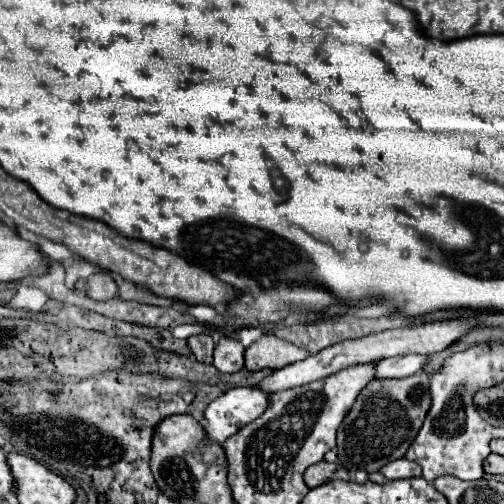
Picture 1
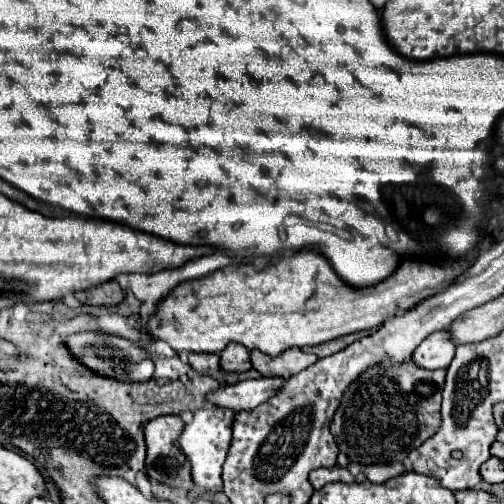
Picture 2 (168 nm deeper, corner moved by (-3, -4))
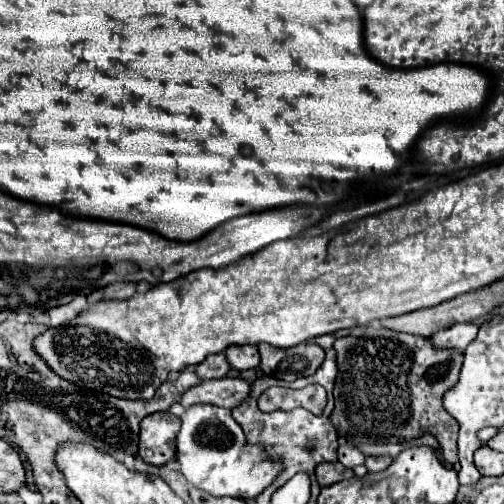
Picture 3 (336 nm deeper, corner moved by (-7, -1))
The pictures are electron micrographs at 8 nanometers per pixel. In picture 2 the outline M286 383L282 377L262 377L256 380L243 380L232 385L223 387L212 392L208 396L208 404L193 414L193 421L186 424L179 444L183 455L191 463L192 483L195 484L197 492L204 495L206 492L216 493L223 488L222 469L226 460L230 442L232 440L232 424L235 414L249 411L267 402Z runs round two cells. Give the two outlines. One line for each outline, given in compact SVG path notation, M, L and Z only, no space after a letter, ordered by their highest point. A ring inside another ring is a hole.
M262 377L256 380L243 380L212 392L208 396L208 403L213 403L223 408L231 408L236 413L249 411L267 402L286 383L282 377Z
M208 403L204 408L194 412L193 421L186 424L179 438L181 451L191 463L192 483L195 484L197 492L200 493L201 490L203 495L206 492L216 493L223 488L222 469L232 440L235 414L231 408Z

